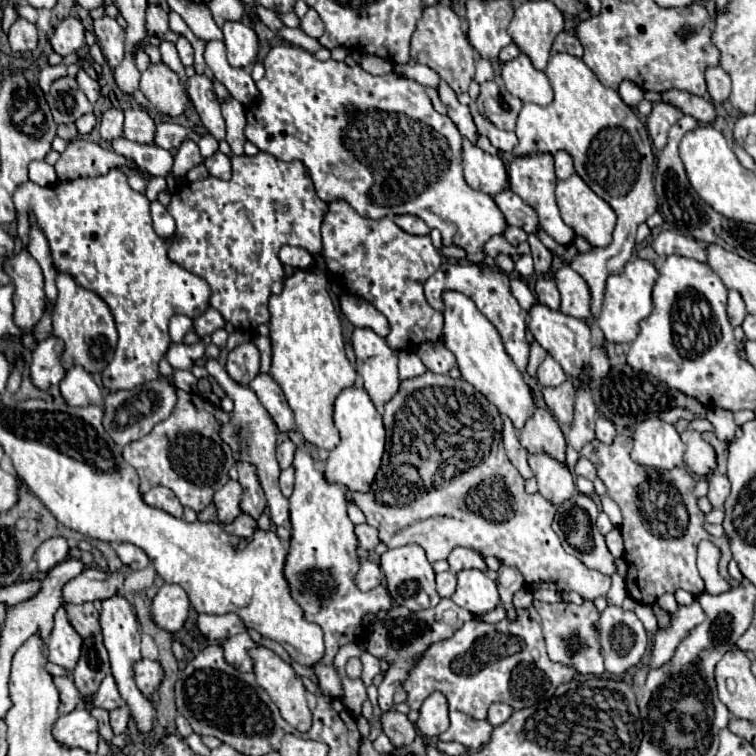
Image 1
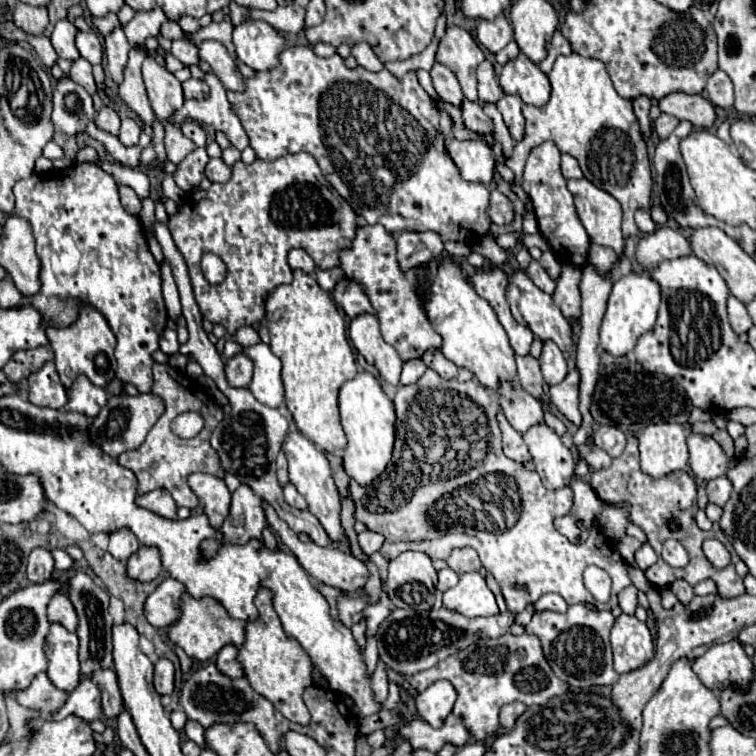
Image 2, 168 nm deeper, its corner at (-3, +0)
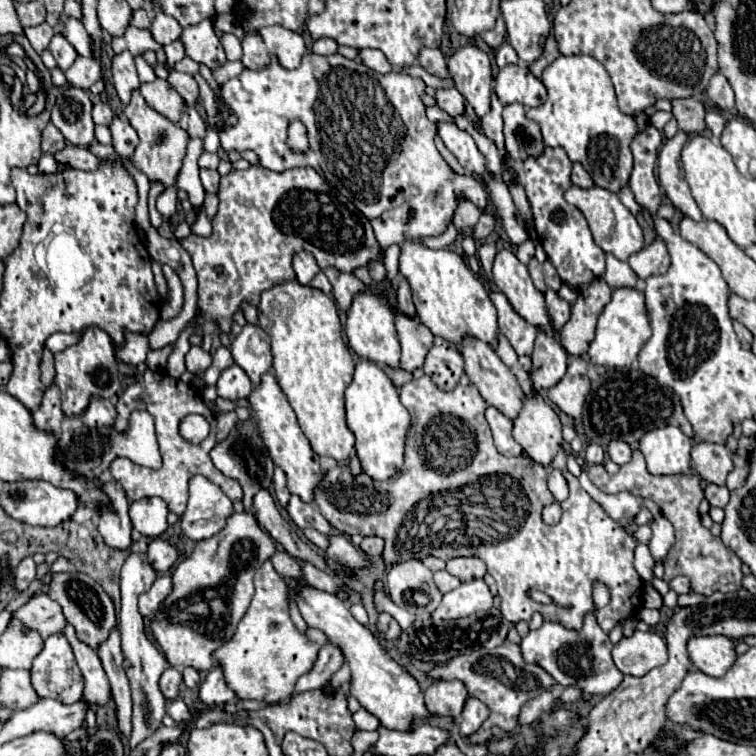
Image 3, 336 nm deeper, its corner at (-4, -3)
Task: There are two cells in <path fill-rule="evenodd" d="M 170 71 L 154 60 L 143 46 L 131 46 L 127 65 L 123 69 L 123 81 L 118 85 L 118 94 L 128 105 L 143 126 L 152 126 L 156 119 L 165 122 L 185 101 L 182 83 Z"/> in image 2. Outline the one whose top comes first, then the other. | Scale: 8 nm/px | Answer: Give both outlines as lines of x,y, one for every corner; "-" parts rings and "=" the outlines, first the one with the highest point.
131,46
127,65
123,69
123,81
118,85
118,94
128,105
143,126
152,126
157,119
141,74
141,66
149,55
143,46
=
149,54
141,66
148,100
157,119
165,122
185,101
182,83

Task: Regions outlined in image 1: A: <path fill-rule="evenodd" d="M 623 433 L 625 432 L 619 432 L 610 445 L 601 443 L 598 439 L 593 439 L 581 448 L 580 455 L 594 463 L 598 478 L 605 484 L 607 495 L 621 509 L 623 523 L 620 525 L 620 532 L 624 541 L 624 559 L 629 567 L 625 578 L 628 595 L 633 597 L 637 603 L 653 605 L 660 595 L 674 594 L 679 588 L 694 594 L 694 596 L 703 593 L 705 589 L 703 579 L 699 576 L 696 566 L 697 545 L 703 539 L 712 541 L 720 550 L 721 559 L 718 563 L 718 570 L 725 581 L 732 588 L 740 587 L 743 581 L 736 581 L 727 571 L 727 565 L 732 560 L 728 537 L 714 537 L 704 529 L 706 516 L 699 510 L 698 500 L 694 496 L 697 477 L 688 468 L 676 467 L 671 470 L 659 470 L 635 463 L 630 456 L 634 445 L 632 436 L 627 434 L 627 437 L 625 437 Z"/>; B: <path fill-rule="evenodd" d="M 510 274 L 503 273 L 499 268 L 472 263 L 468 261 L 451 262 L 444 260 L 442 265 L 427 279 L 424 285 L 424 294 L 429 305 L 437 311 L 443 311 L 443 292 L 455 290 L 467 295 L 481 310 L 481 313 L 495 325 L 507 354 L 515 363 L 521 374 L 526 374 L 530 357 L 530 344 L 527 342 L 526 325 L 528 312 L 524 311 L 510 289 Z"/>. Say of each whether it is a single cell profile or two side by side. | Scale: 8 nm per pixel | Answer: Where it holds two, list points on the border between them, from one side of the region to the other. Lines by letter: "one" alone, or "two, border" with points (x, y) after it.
A: one
B: one

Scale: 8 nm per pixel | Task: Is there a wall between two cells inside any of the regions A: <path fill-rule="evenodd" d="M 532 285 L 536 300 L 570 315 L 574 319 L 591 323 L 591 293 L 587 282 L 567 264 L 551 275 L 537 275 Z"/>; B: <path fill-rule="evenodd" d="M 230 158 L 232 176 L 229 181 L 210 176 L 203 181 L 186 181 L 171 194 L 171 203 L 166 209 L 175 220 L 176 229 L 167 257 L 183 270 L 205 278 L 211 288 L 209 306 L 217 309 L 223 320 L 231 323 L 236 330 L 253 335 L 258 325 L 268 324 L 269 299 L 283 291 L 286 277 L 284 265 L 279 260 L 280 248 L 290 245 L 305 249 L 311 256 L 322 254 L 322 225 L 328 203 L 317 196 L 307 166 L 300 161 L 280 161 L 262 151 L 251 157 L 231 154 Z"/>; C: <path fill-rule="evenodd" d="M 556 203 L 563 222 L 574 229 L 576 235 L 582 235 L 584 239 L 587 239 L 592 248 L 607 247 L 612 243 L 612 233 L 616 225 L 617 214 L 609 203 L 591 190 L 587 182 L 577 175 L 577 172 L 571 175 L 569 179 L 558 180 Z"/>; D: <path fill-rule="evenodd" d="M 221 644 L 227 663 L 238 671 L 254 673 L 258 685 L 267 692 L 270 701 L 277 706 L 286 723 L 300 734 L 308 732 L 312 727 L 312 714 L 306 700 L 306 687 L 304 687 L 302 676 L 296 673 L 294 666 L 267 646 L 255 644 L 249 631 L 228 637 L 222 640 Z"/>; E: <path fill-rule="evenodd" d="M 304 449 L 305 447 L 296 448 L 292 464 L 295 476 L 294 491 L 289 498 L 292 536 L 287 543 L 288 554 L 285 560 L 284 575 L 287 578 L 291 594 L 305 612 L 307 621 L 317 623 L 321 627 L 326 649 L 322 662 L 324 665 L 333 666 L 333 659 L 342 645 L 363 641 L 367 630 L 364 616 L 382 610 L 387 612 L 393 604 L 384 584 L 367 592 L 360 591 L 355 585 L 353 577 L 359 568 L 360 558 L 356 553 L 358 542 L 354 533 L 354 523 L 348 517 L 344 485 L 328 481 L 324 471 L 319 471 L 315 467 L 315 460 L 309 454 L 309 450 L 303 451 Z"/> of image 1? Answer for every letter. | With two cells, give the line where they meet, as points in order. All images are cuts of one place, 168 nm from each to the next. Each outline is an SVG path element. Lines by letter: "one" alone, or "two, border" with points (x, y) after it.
A: two, border (551, 275), (559, 293), (558, 309)
B: one
C: one
D: two, border (256, 645), (248, 651), (252, 660), (252, 672)
E: one

